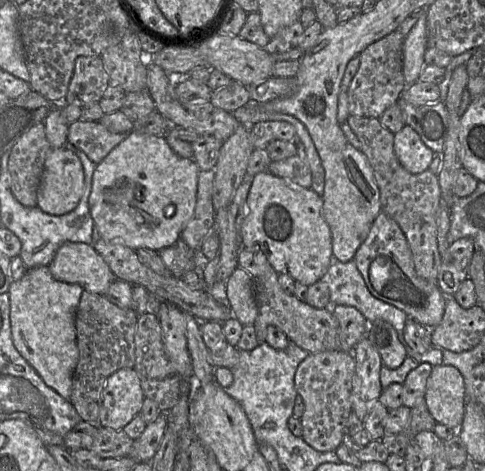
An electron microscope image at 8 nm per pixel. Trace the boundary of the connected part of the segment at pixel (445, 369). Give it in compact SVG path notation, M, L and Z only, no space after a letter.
M453 366L432 367L424 400L436 423L458 429L465 412L464 377Z

